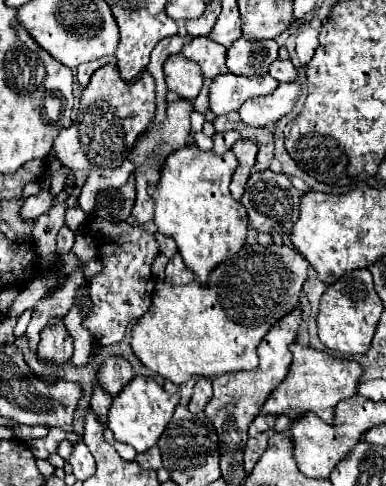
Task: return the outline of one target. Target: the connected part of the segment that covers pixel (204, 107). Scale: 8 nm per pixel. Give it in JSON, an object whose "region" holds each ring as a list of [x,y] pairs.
{"region":[[[204,81],[198,97],[194,100],[194,109],[202,114],[210,110],[209,105],[210,81]]]}

